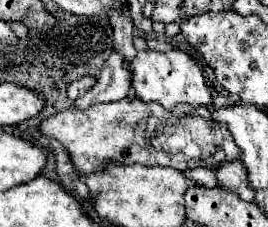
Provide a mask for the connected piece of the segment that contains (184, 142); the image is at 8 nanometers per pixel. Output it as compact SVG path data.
M125 97L113 103L95 103L89 109L69 107L43 119L39 131L65 147L79 173L93 173L101 169L107 159L123 165L167 165L183 171L193 167L215 167L221 161L235 161L239 157L239 149L231 143L227 127L215 123L205 107L175 107L175 111L163 111L157 103Z

